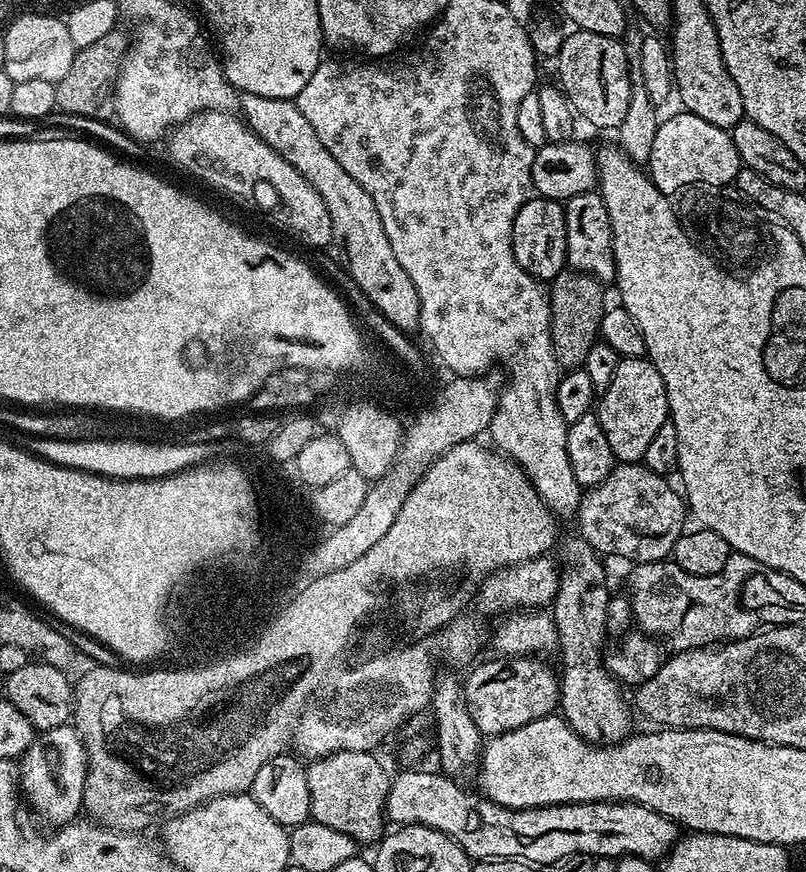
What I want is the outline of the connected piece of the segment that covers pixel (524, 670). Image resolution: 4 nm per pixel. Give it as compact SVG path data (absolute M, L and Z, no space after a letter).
M535 655L530 656L509 656L507 658L492 658L485 664L480 664L472 673L469 674L468 680L463 681L464 701L470 710L470 718L474 720L474 726L485 737L491 738L509 732L518 730L518 726L526 726L543 716L553 715L557 711L560 703L560 681L557 673L552 673L552 668L548 664L543 664L543 659Z

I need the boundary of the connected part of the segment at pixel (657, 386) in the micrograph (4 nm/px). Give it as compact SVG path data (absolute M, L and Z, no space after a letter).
M629 356L619 359L610 386L599 397L596 415L604 430L615 461L641 461L652 437L669 419L665 383L648 357Z

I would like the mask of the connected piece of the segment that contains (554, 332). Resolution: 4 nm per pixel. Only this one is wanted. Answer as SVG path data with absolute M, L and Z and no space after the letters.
M565 268L549 283L551 345L563 369L583 367L590 348L598 340L601 320L606 311L603 291L605 289L599 280L576 269Z

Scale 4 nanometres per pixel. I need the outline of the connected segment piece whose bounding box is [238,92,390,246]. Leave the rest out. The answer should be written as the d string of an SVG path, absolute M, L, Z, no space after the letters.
M239 93L238 110L244 122L251 128L270 150L282 154L318 194L322 194L322 202L326 202L326 210L330 214L333 237L338 241L338 246L390 246L390 238L386 238L386 226L382 226L382 218L374 206L374 198L342 170L338 158L322 146L318 134L306 122L302 110L298 110L295 99L283 100L282 98L262 98L262 94Z

